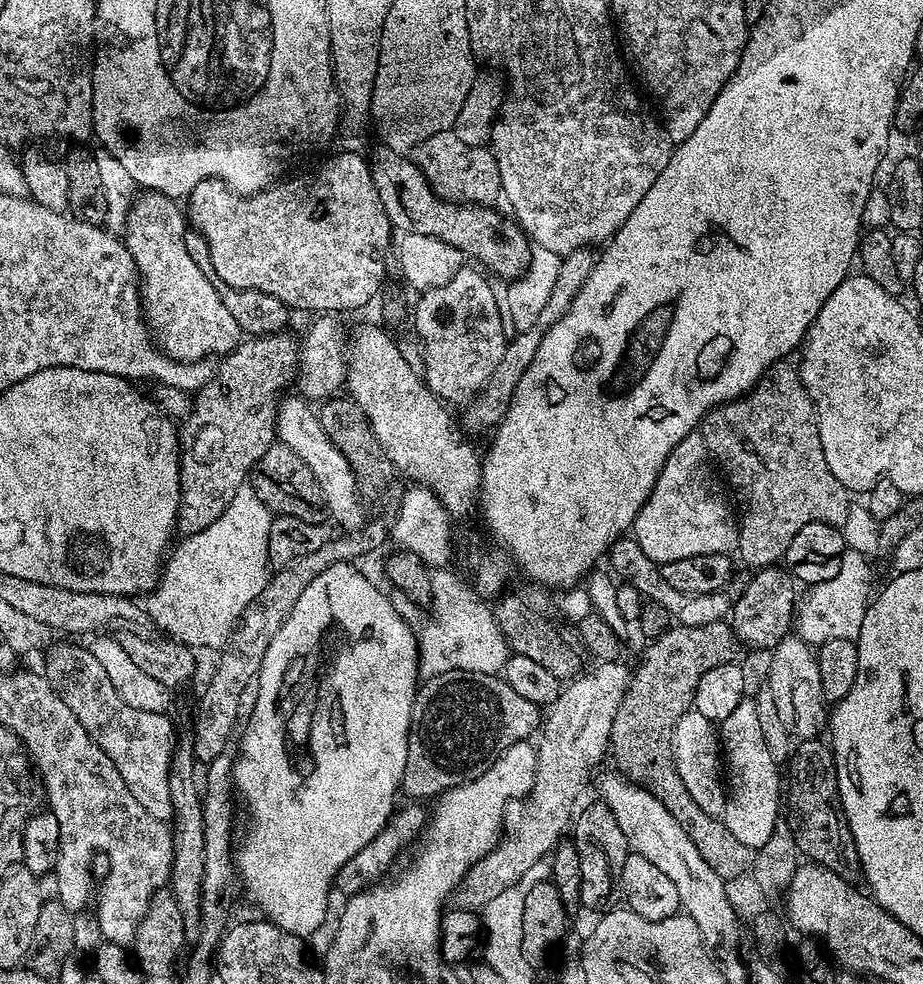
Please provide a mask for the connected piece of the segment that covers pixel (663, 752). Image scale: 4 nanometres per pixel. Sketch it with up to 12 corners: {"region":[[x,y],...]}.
{"region":[[723,619],[673,626],[631,673],[610,752],[686,830],[714,874],[753,848],[690,798],[674,726],[702,674],[737,659]]}

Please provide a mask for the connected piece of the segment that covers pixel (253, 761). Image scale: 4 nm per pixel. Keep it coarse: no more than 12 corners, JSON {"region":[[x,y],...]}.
{"region":[[352,562],[270,638],[238,880],[301,938],[394,815],[417,633]]}

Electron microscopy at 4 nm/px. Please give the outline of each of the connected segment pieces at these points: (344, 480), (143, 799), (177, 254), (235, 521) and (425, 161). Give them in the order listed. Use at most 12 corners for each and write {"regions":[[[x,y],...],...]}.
{"regions":[[[299,394],[276,407],[279,443],[294,450],[331,523],[366,523],[354,470]],[[83,643],[42,667],[146,814],[171,821],[174,735]],[[144,190],[122,229],[156,347],[182,362],[241,344],[186,251],[175,199]],[[250,486],[171,549],[147,619],[223,649],[270,579]],[[447,130],[412,148],[432,191],[456,204],[501,199],[491,147]]]}

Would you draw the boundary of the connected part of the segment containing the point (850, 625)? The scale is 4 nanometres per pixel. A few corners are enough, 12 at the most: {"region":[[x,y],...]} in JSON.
{"region":[[866,557],[803,593],[794,632],[819,646],[855,640],[873,595]]}

